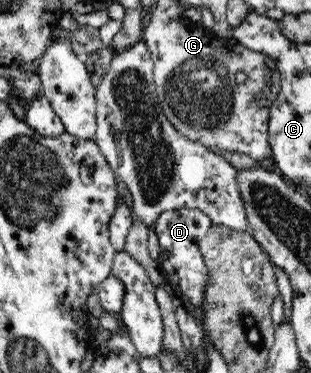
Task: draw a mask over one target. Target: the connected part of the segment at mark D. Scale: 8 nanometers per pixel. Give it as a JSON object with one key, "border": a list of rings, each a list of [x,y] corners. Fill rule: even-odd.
{"border":[[[176,208],[165,210],[153,224],[160,244],[158,258],[168,285],[179,286],[182,297],[187,299],[189,306],[198,308],[203,299],[203,286],[207,281],[207,266],[199,251],[199,245],[213,225],[210,217],[197,208]]]}

